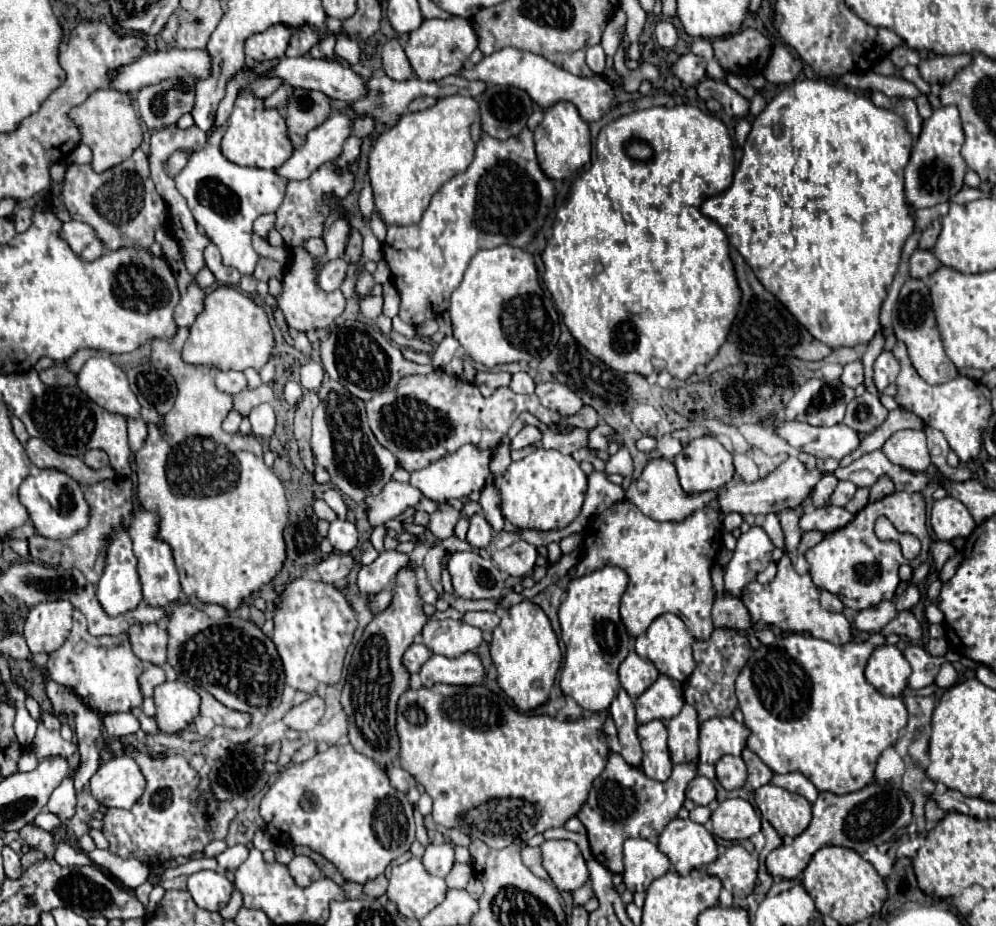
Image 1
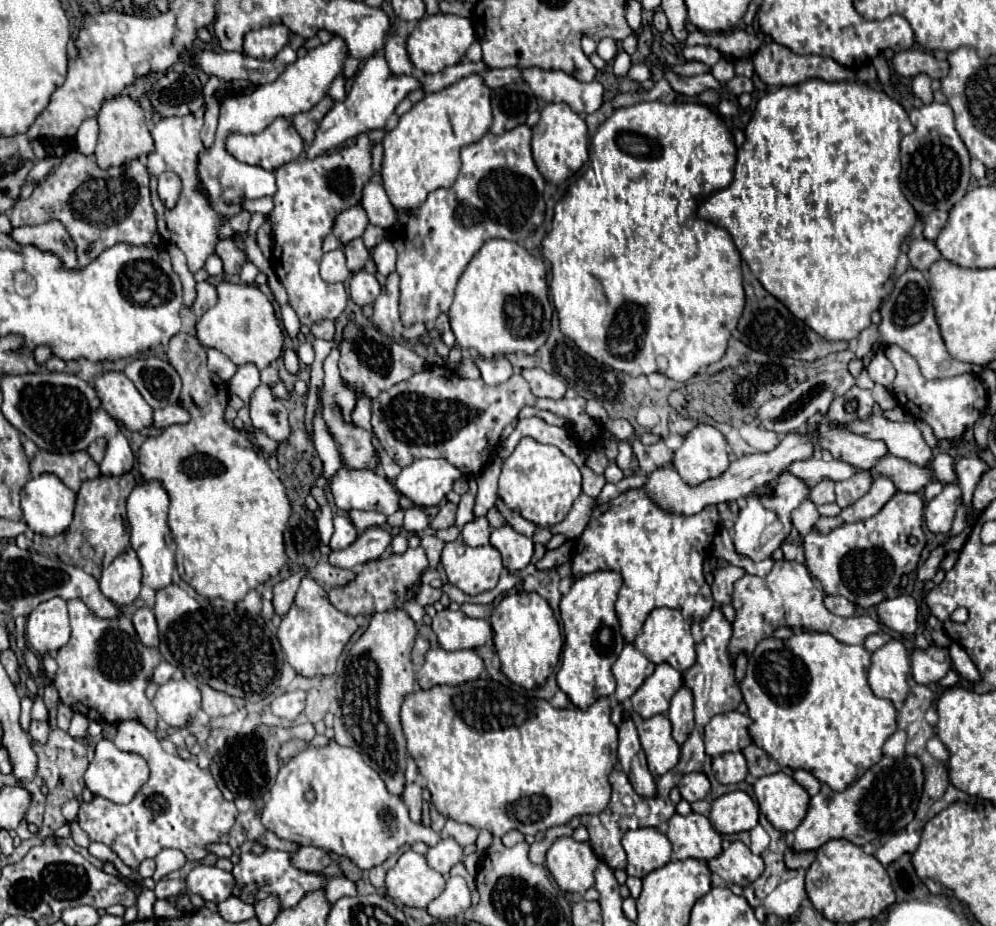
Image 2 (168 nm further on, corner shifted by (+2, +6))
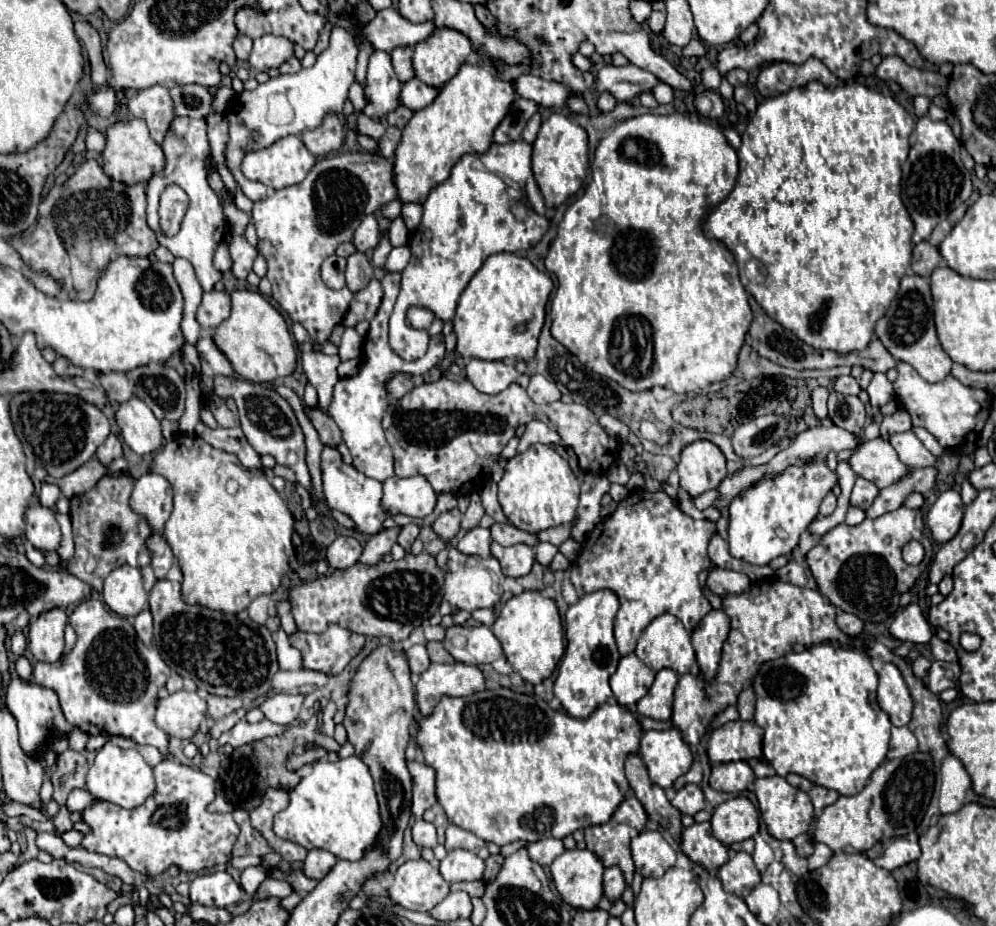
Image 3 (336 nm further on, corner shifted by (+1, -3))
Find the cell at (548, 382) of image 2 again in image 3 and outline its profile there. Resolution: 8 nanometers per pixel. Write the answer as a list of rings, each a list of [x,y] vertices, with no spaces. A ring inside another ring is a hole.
[[[532,375],[528,385],[528,395],[534,403],[552,403],[560,399],[560,391],[552,377]]]

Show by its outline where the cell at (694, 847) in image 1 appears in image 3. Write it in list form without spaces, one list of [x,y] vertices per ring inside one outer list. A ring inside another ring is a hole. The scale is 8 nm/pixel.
[[[694,823],[682,831],[682,853],[708,871],[720,869],[728,861],[728,847],[712,835],[710,823]]]

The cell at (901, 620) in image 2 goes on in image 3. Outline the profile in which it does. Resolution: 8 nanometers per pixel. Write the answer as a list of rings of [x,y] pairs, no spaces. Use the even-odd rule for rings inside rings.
[[[910,603],[908,607],[900,609],[890,625],[890,633],[898,641],[912,641],[912,643],[928,643],[932,637],[932,627],[928,625],[928,619],[924,617],[922,609],[916,603]]]

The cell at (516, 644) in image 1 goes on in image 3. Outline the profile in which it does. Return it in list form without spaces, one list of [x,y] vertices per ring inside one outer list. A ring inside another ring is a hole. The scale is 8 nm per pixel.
[[[522,591],[520,595],[508,599],[492,625],[492,633],[502,643],[502,651],[512,669],[532,685],[550,677],[564,655],[564,627],[556,601],[544,597],[542,591]]]

